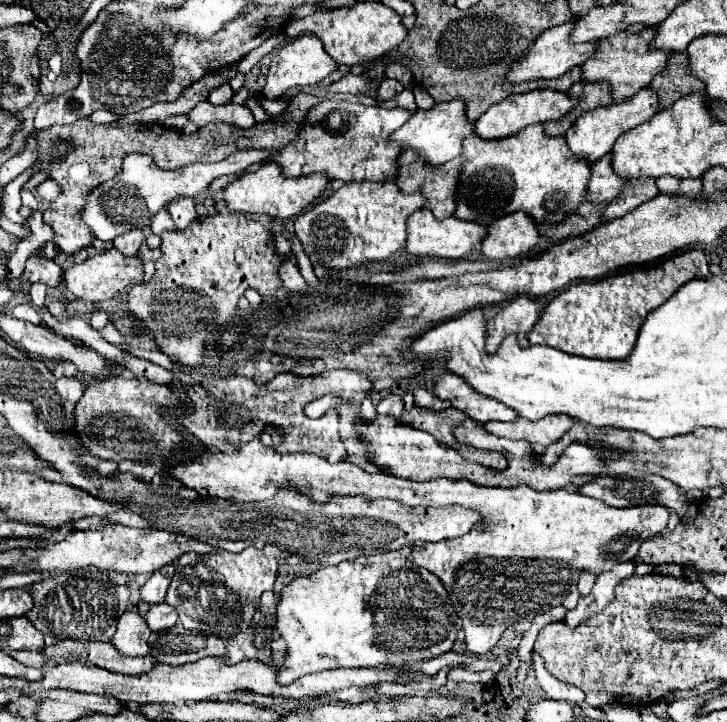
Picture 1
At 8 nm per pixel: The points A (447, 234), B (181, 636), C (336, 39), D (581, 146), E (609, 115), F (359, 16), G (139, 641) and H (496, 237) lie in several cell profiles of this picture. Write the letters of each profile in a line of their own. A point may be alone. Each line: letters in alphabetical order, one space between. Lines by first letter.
A
B
C F
D E
G
H

